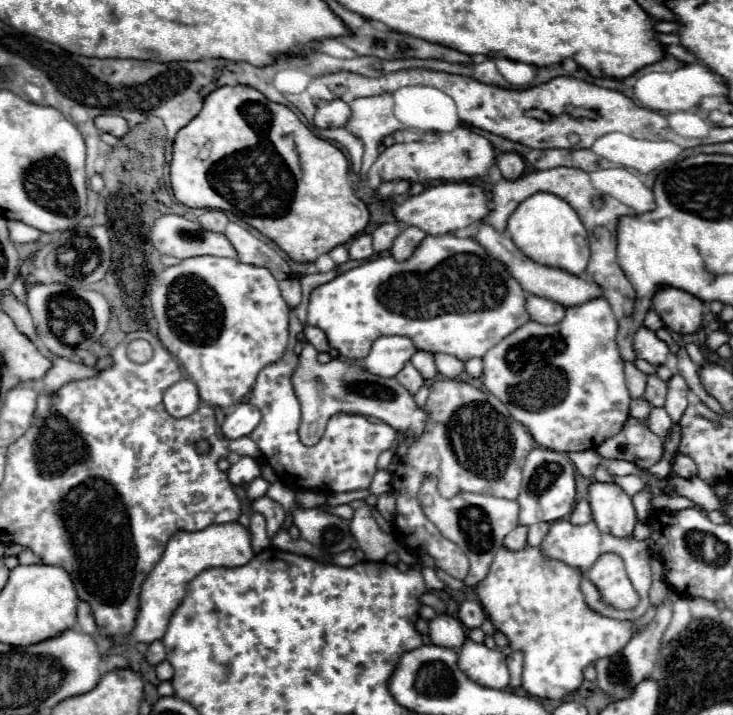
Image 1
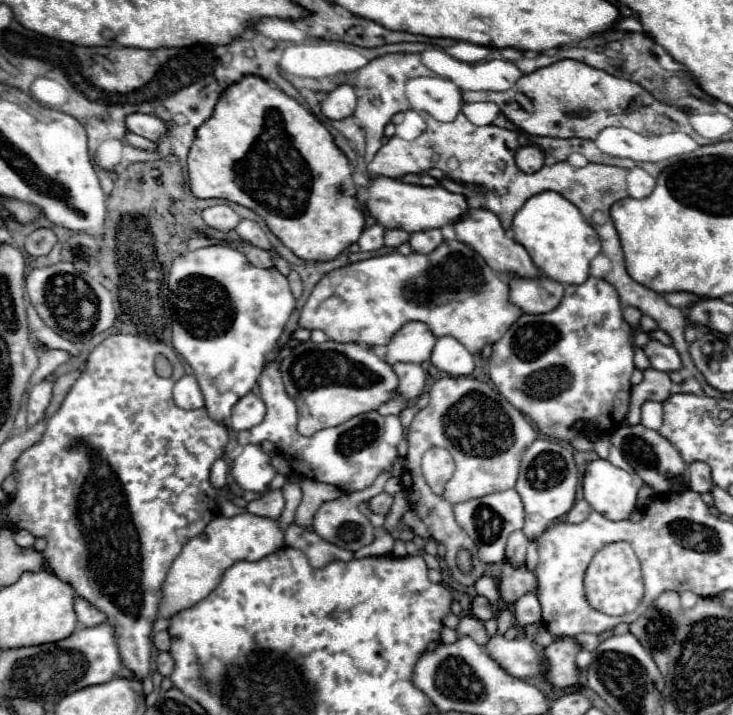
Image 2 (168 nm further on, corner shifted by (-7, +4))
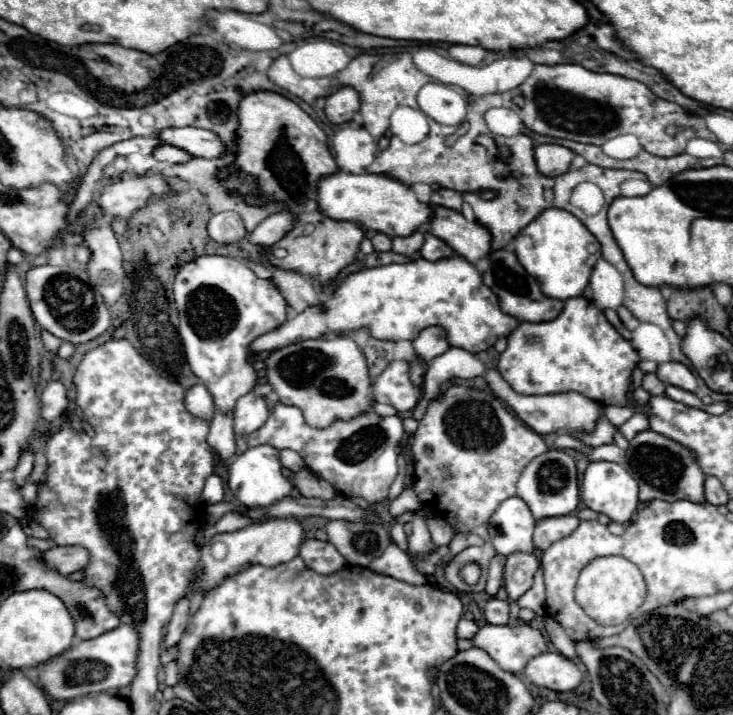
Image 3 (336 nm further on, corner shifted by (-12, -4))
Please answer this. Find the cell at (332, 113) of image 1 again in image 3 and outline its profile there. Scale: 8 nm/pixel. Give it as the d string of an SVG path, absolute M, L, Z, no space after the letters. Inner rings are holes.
M340 88L326 98L324 112L332 124L344 124L352 120L358 108L360 108L358 92L354 88Z

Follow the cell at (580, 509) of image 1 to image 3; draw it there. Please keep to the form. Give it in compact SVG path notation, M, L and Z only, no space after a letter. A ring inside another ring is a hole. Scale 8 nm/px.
M568 514L568 516L548 516L548 520L536 520L536 528L534 528L536 548L538 550L550 548L556 540L574 532L578 522L580 520L572 514Z

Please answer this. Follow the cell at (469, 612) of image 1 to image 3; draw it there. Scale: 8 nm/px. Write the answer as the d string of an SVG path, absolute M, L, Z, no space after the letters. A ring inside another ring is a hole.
M490 598L484 606L484 618L490 624L508 624L508 620L510 620L508 602L500 600L500 598Z

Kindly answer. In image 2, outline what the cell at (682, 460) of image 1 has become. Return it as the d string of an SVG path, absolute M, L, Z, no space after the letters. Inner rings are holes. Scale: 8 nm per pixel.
M693 462L687 466L687 478L689 478L689 488L693 492L709 492L711 486L713 486L713 480L711 480L711 468L703 462Z

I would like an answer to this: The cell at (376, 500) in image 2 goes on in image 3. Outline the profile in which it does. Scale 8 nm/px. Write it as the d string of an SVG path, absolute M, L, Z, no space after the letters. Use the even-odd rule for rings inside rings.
M406 486L402 490L402 494L390 502L390 514L400 516L400 514L406 514L406 512L416 512L420 506L422 506L422 502L416 496L414 486Z

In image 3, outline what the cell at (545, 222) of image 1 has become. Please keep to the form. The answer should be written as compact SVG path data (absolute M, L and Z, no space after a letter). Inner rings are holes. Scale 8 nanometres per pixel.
M558 208L544 210L536 220L532 220L532 224L520 230L514 244L520 264L536 278L544 296L552 296L556 300L582 296L594 264L602 256L598 240L586 230L586 226L570 212Z

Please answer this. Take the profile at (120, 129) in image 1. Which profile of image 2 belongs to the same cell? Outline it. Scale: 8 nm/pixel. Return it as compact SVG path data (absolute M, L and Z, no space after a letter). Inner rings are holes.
M135 112L135 114L127 116L125 126L127 126L129 132L139 134L139 136L143 136L147 140L157 140L165 132L163 120L151 116L151 114L141 114L141 112Z

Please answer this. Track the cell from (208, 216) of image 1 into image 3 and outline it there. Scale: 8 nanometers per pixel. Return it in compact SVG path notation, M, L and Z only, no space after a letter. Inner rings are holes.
M220 212L210 218L208 234L220 244L232 244L246 236L246 228L236 212Z

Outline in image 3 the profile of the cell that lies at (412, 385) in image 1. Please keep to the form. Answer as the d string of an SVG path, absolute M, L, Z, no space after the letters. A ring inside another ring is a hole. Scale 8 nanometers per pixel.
M390 362L388 368L376 378L372 390L376 402L386 402L398 412L414 410L420 400L420 390L410 382L408 362Z

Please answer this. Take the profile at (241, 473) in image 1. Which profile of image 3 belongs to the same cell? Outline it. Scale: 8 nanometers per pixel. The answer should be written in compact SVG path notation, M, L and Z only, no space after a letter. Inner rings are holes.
M268 444L264 446L254 446L248 448L244 454L240 454L232 464L230 464L230 478L228 486L232 494L250 508L258 506L270 506L282 498L286 498L292 490L292 482L282 476L282 464L280 464L280 452Z

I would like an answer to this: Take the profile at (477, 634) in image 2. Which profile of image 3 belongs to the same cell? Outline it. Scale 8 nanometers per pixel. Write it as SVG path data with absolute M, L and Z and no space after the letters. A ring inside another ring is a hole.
M516 622L514 626L484 624L472 644L486 650L500 668L512 674L522 674L528 660L548 650L546 634L526 622Z

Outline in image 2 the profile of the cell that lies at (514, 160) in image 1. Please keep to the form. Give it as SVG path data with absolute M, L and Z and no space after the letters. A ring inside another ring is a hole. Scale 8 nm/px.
M523 146L515 152L515 162L517 162L519 170L531 174L531 172L537 172L543 166L545 156L537 146Z

